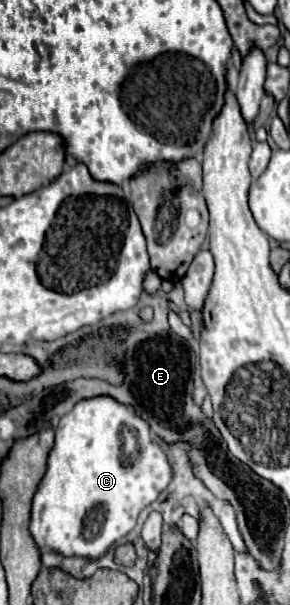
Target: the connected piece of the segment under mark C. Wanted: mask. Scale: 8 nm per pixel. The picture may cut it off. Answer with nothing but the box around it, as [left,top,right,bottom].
[30,395,174,559]

